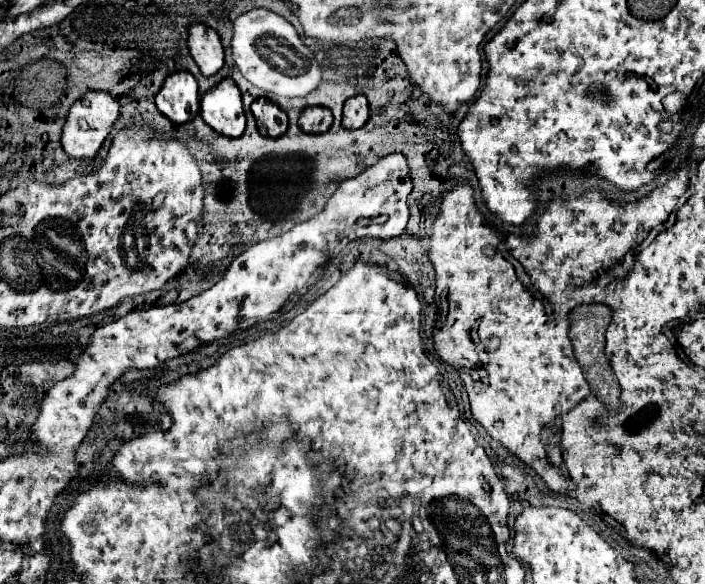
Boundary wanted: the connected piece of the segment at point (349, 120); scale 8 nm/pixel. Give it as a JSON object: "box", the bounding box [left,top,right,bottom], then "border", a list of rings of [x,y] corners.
{"box":[342,95,370,129],"border":[[[356,95],[350,97],[344,103],[344,117],[342,117],[342,125],[346,129],[360,129],[366,121],[368,121],[370,113],[368,113],[368,99],[364,95]]]}

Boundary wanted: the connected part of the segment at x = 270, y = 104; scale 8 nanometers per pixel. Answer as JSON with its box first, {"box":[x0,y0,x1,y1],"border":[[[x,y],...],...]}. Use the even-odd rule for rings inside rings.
{"box":[252,97,288,137],"border":[[[260,97],[252,103],[252,113],[256,117],[256,123],[258,123],[258,131],[266,137],[280,137],[286,133],[288,129],[288,117],[286,113],[280,109],[278,103],[266,99],[266,97]]]}

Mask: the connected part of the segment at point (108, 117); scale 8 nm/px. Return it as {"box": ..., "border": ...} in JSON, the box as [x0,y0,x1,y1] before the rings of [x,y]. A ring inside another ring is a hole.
{"box":[60,91,120,159],"border":[[[88,91],[86,95],[82,95],[78,101],[74,101],[74,105],[70,107],[70,111],[66,115],[66,123],[64,123],[62,137],[60,137],[60,143],[62,143],[64,151],[70,157],[76,157],[76,159],[94,157],[96,151],[102,147],[102,143],[104,143],[110,127],[118,119],[118,113],[120,113],[120,103],[110,93],[106,93],[106,91]],[[80,119],[84,119],[88,123],[86,131],[82,131],[78,127]]]}

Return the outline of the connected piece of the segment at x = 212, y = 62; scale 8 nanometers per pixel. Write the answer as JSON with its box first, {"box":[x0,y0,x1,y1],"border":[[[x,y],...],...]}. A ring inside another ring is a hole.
{"box":[188,23,224,77],"border":[[[194,23],[188,27],[188,49],[204,77],[218,73],[224,65],[224,47],[220,37],[204,23]]]}

